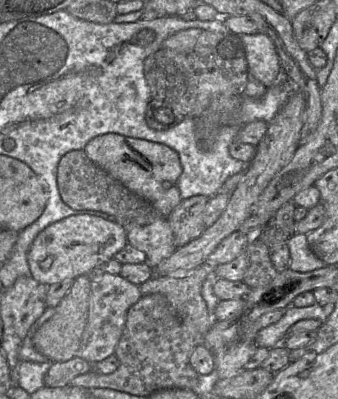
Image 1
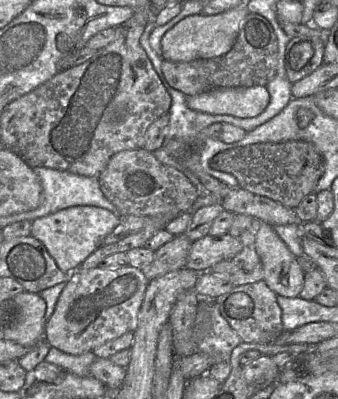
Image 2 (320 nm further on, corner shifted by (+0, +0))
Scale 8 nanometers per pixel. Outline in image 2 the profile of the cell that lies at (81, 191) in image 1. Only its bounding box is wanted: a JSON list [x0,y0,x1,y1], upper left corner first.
[77,148,200,271]

